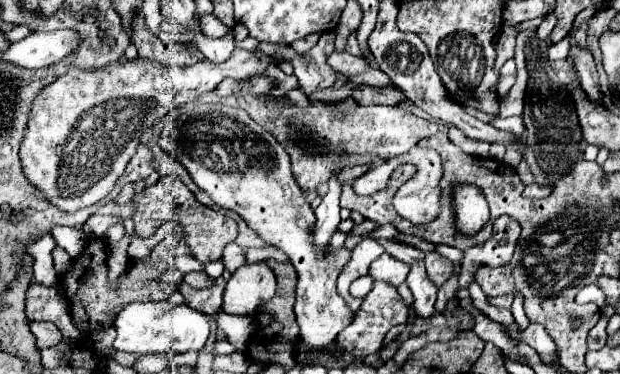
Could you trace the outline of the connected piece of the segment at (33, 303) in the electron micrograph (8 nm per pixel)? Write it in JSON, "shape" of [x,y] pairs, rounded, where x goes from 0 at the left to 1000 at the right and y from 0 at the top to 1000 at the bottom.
{"shape":[[[52,757],[42,778],[42,848],[45,858],[81,858],[100,896],[103,917],[116,922],[126,906],[126,885],[116,869],[113,807],[94,765],[74,767]]]}

